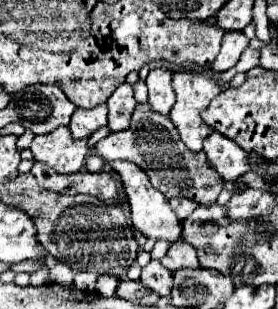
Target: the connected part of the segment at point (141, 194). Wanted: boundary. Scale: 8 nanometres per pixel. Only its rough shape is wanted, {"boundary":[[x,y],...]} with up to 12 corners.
{"boundary":[[128,160],[120,176],[132,224],[146,238],[174,242],[182,226],[166,196]]}

